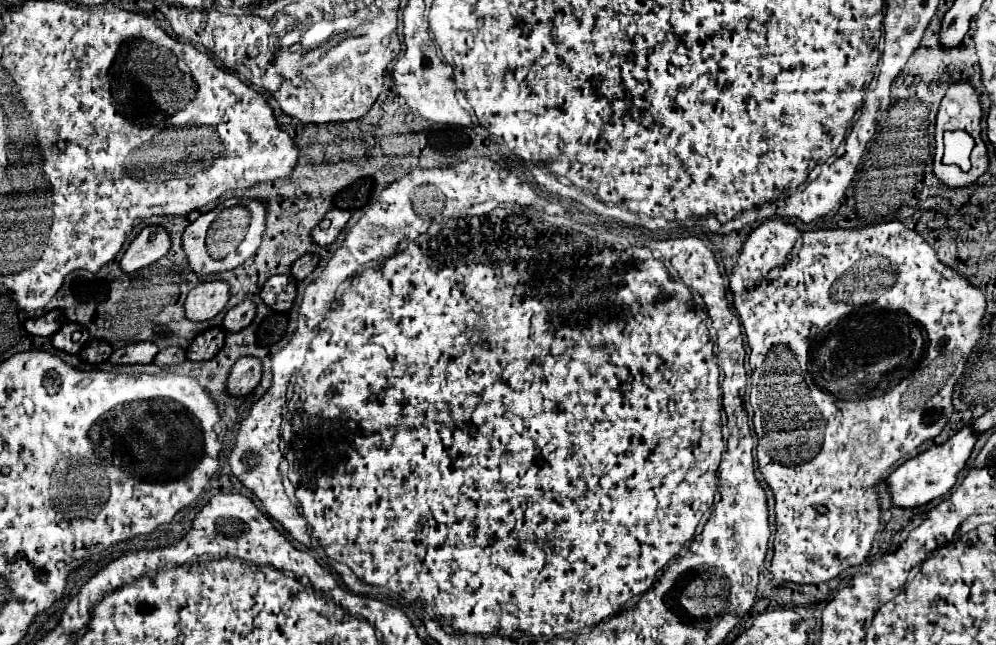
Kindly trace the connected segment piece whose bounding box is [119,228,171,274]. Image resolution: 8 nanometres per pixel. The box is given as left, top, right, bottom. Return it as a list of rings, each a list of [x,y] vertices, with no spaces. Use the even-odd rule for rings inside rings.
[[[147,228],[129,244],[127,252],[123,254],[119,266],[125,274],[133,274],[139,268],[147,268],[159,258],[163,258],[169,252],[169,234],[167,230],[159,230],[153,238],[149,238]]]

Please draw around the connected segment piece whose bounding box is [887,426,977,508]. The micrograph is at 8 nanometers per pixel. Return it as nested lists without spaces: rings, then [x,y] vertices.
[[[965,426],[953,438],[949,438],[945,444],[933,446],[933,448],[921,452],[919,456],[907,460],[905,464],[901,464],[887,478],[887,488],[889,488],[889,494],[891,494],[893,506],[897,506],[897,508],[917,508],[917,506],[925,506],[933,498],[947,494],[953,488],[957,474],[965,468],[965,462],[969,460],[975,442],[977,442],[975,432],[971,430],[971,426]]]

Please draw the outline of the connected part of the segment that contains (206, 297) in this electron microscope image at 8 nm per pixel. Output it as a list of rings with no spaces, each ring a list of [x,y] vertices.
[[[203,282],[193,288],[185,300],[187,320],[205,322],[217,316],[229,300],[229,286],[225,282]]]

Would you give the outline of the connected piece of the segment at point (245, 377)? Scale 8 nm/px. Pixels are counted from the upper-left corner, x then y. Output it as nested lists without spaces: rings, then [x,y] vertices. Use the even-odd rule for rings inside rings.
[[[243,356],[235,362],[227,376],[225,392],[233,398],[243,398],[255,390],[261,378],[261,362],[251,356]]]

